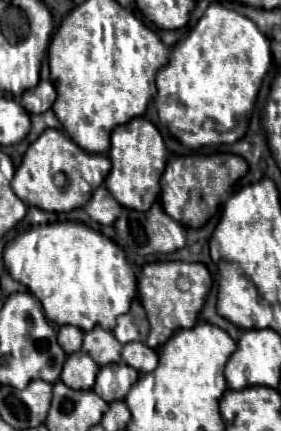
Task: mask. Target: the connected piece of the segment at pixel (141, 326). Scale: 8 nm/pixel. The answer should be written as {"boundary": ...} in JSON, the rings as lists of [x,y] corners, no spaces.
{"boundary":[[[139,301],[131,303],[131,311],[121,315],[117,319],[117,327],[113,329],[113,335],[119,339],[119,343],[131,343],[131,341],[145,341],[149,335],[149,321],[145,315],[145,309]]]}

